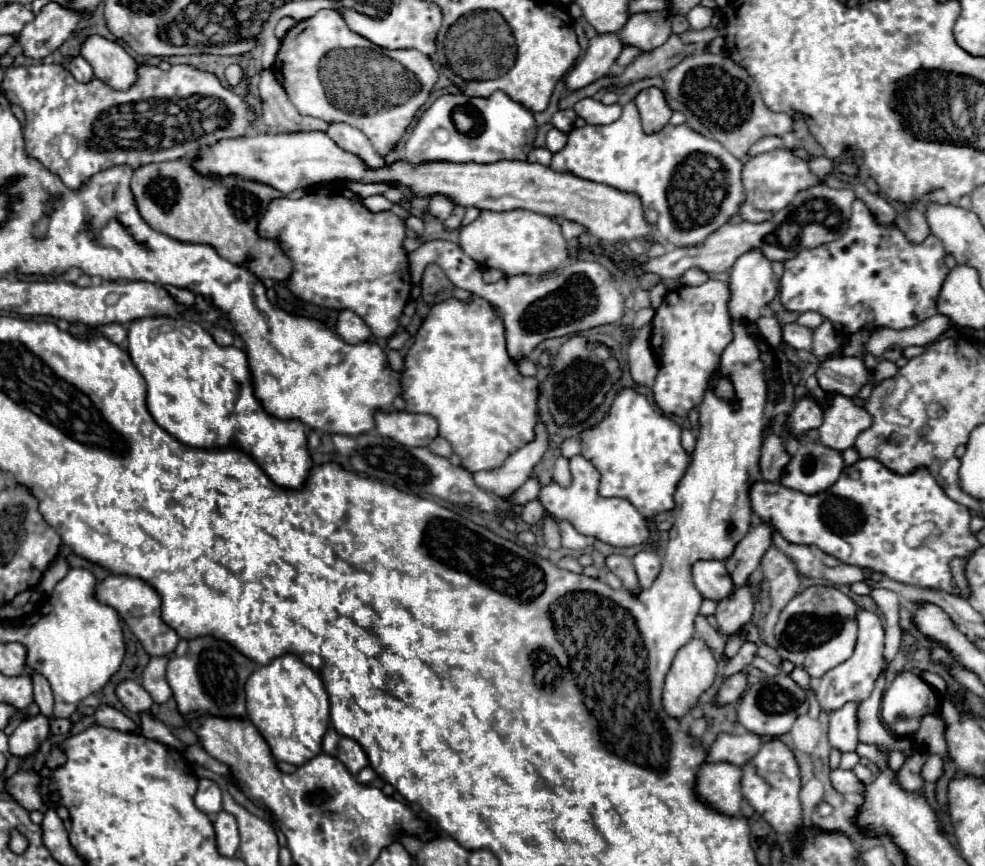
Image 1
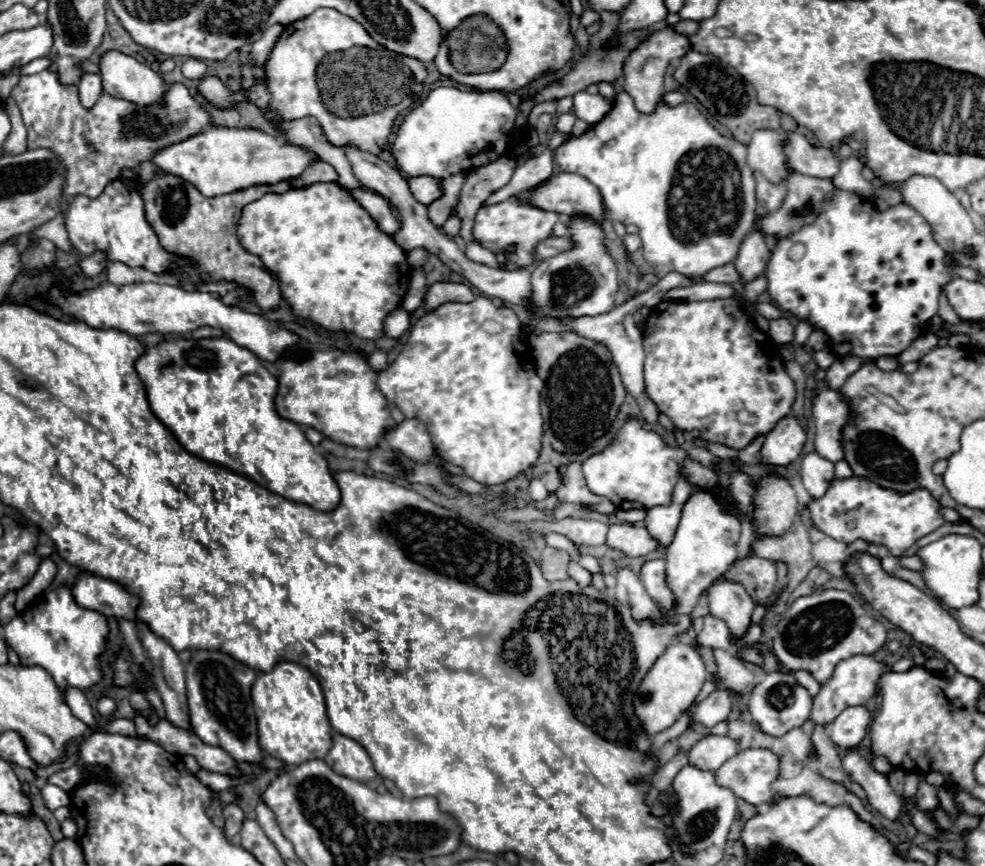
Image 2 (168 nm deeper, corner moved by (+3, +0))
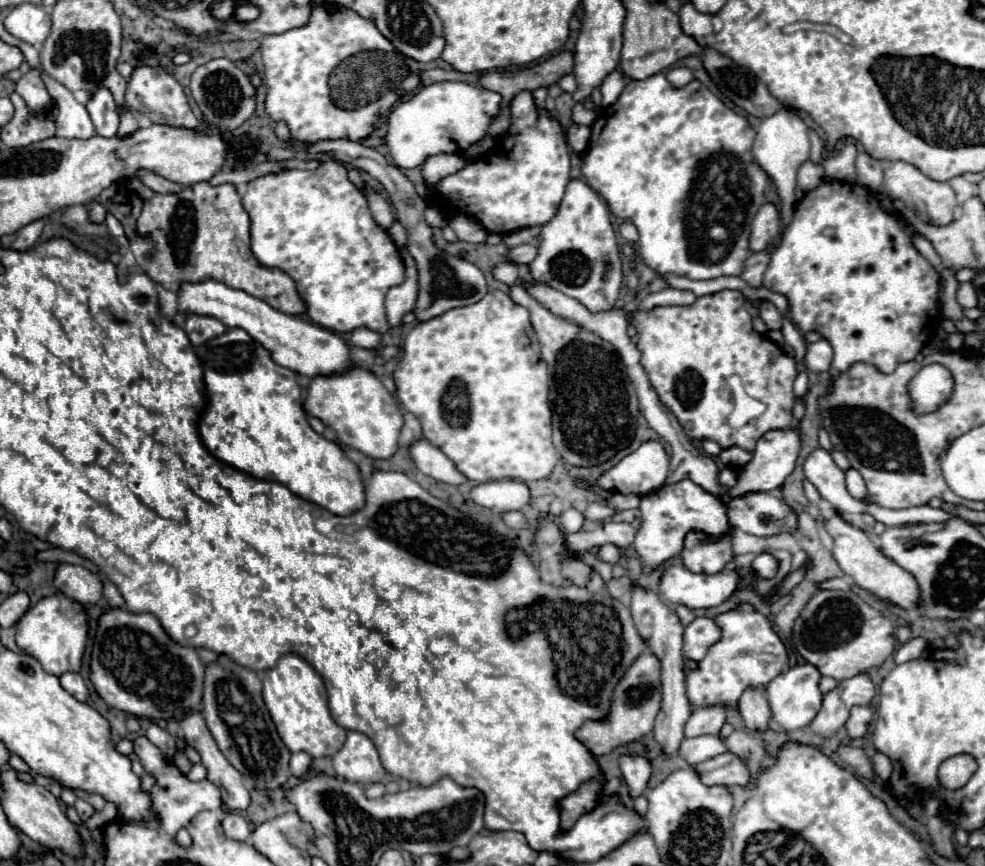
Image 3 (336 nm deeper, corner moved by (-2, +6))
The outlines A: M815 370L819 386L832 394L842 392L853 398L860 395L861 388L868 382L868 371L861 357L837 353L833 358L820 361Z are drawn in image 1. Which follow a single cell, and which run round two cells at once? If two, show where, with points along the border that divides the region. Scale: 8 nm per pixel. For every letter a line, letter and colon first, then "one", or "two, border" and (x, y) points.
A: one

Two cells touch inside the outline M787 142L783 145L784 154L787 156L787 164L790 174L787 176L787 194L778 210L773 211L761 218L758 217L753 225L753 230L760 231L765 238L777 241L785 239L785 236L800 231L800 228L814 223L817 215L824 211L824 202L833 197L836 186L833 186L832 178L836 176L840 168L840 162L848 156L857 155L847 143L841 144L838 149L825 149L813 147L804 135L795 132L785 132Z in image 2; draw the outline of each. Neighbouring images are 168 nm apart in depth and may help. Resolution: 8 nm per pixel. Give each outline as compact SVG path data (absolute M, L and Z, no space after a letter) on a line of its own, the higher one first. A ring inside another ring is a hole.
M785 132L787 142L783 145L784 154L790 172L800 173L807 177L830 179L836 176L840 162L848 156L857 155L847 143L838 149L813 147L804 135L795 132Z
M790 172L787 176L788 182L787 194L785 195L782 205L778 210L773 211L761 218L758 217L753 225L753 230L760 231L765 235L765 238L777 241L785 239L785 236L792 235L793 232L800 231L800 228L814 223L817 219L817 215L824 211L824 202L830 200L833 197L836 186L833 186L830 179L818 179L816 177L807 177L806 175L800 175L800 173Z

